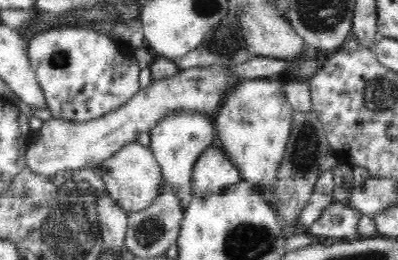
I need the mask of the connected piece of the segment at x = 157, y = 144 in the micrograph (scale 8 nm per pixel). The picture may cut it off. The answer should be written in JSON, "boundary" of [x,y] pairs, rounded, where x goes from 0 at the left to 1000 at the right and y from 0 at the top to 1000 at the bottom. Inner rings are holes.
{"boundary":[[[442,431],[412,442],[377,492],[377,565],[394,627],[405,638],[410,685],[432,704],[437,735],[452,758],[452,788],[467,808],[485,773],[487,746],[480,727],[482,650],[500,592],[525,562],[543,554],[538,523],[538,473],[503,431]]]}

